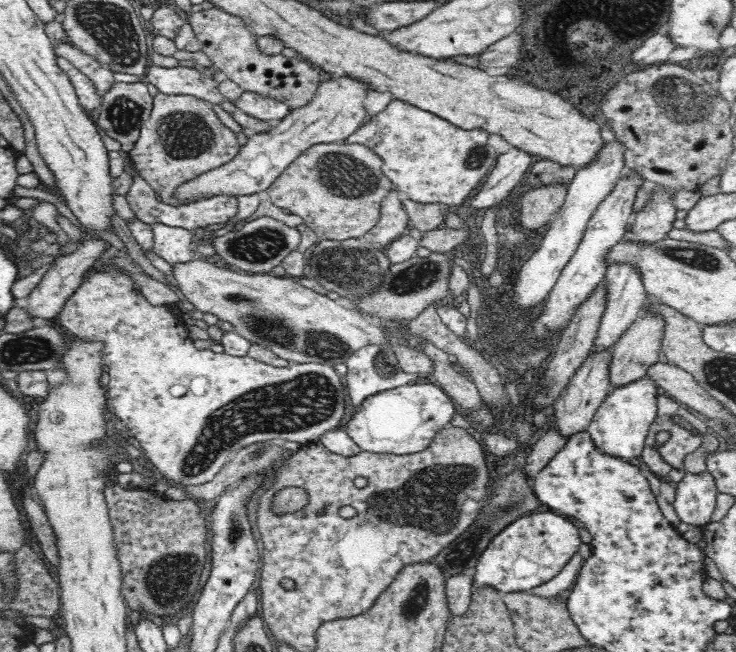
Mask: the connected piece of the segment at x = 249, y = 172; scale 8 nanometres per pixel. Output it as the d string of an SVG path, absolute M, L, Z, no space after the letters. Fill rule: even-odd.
M334 76L328 82L320 84L314 97L305 105L292 109L284 118L263 129L263 133L249 132L246 143L240 145L239 153L232 160L181 182L171 195L183 205L184 202L192 204L207 198L214 198L214 196L250 196L250 194L266 191L272 181L275 181L279 174L308 147L318 143L342 143L347 140L348 136L352 136L360 128L360 121L364 118L364 99L368 90L370 89L366 85L358 81L352 81L344 76L343 78Z

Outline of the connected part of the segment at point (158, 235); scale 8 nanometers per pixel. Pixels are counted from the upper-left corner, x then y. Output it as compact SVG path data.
M163 222L150 224L154 254L169 263L183 263L196 258L193 248L193 232Z

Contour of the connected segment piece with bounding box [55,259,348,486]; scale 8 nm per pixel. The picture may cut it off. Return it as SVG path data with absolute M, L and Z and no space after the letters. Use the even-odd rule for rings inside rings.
M105 259L100 266L95 266L80 285L80 288L68 298L66 306L62 308L62 312L58 315L55 324L62 331L70 332L70 334L78 335L88 342L90 339L100 339L104 341L104 364L110 375L110 384L107 386L107 399L114 408L114 414L127 424L129 438L135 445L148 456L148 462L160 472L162 478L166 478L166 482L170 484L183 484L184 486L194 486L206 484L210 482L229 460L232 460L233 454L242 448L272 440L280 442L292 441L306 446L310 443L321 443L321 438L325 433L335 430L340 426L342 418L346 412L346 393L348 392L342 384L342 378L336 368L326 366L324 363L305 362L290 363L290 366L284 368L275 368L263 362L258 362L253 358L246 356L232 356L230 354L214 353L211 350L201 352L194 347L193 340L188 336L188 329L182 319L170 311L168 305L152 305L140 290L138 281L124 271L118 264L111 259Z

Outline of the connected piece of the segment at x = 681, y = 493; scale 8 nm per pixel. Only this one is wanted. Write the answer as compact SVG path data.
M687 472L676 486L676 498L673 503L676 513L682 522L704 526L712 520L717 494L715 482L709 472Z

